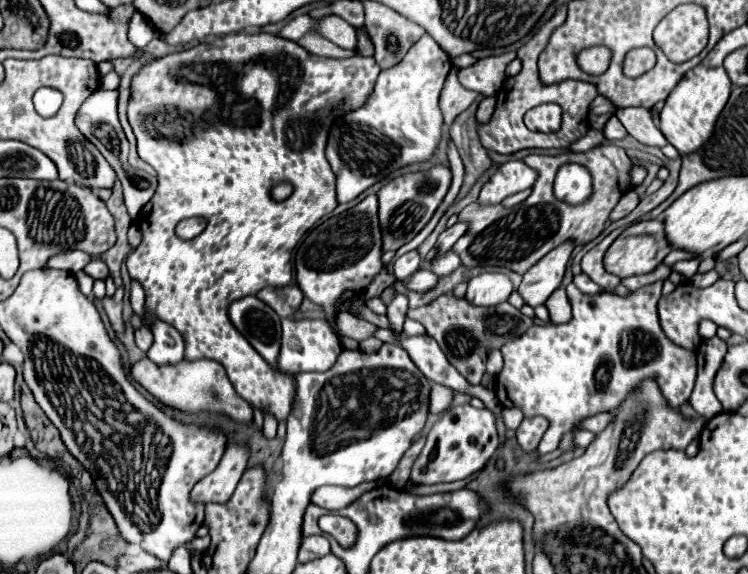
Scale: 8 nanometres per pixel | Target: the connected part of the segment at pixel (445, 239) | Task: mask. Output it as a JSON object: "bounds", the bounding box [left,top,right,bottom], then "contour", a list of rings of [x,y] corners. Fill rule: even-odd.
{"bounds":[438,221,468,253],"contour":[[[458,221],[456,225],[452,225],[452,227],[448,227],[446,231],[442,231],[442,235],[438,237],[438,245],[440,245],[440,253],[444,253],[444,251],[448,251],[448,249],[452,249],[452,245],[466,233],[466,229],[468,229],[468,223],[462,223],[462,221]]]}

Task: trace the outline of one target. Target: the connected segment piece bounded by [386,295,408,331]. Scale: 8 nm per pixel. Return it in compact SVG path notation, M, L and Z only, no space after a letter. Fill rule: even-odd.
M396 295L390 303L388 303L388 311L386 317L390 321L390 331L392 331L392 321L402 321L406 317L408 311L408 299L406 295Z

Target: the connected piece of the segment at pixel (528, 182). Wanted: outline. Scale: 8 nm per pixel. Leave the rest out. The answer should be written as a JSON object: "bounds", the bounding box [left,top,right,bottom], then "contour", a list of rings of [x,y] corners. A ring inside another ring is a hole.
{"bounds":[478,160,536,205],"contour":[[[511,160],[502,164],[490,177],[490,181],[482,187],[478,203],[494,205],[500,203],[504,197],[514,195],[532,187],[536,181],[536,171],[528,167],[521,160]]]}

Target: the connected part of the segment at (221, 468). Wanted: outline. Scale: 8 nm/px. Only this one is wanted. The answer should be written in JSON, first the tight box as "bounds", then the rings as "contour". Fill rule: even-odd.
{"bounds":[192,443,250,503],"contour":[[[230,443],[222,455],[218,467],[200,479],[192,489],[192,501],[198,503],[226,503],[232,497],[242,473],[250,459],[250,447],[246,443]]]}

